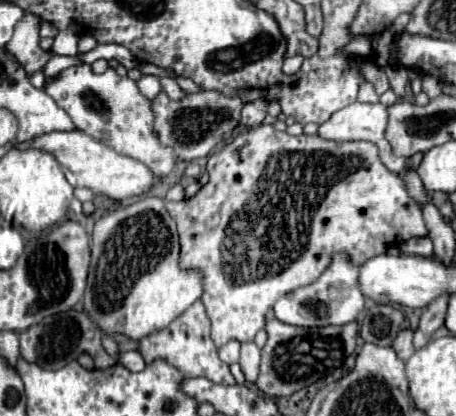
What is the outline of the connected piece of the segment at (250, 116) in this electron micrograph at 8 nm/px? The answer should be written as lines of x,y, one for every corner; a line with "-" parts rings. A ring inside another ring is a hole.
257,100
257,102
247,102
243,106
243,112
241,112
241,124
245,128
253,128
253,126
259,126
263,122
267,114
267,100

